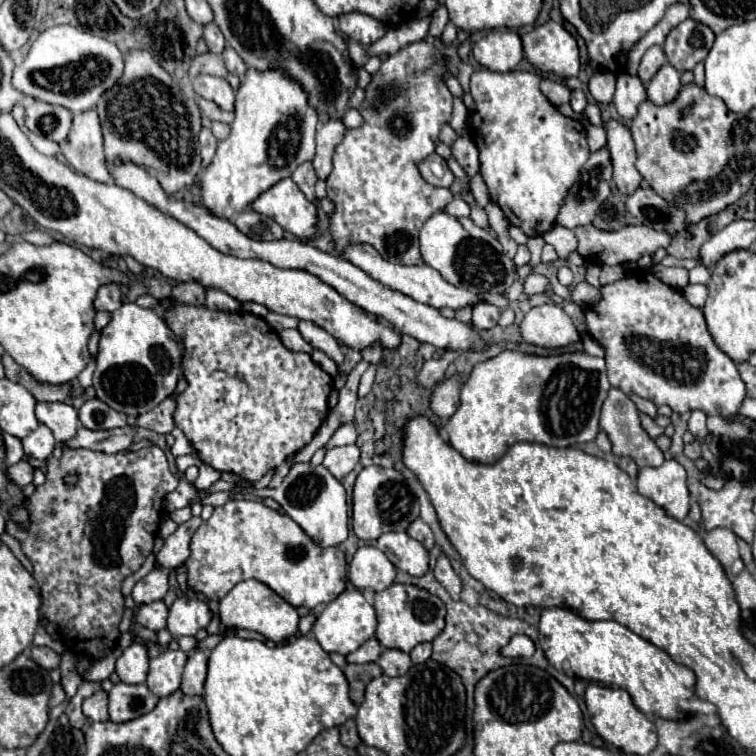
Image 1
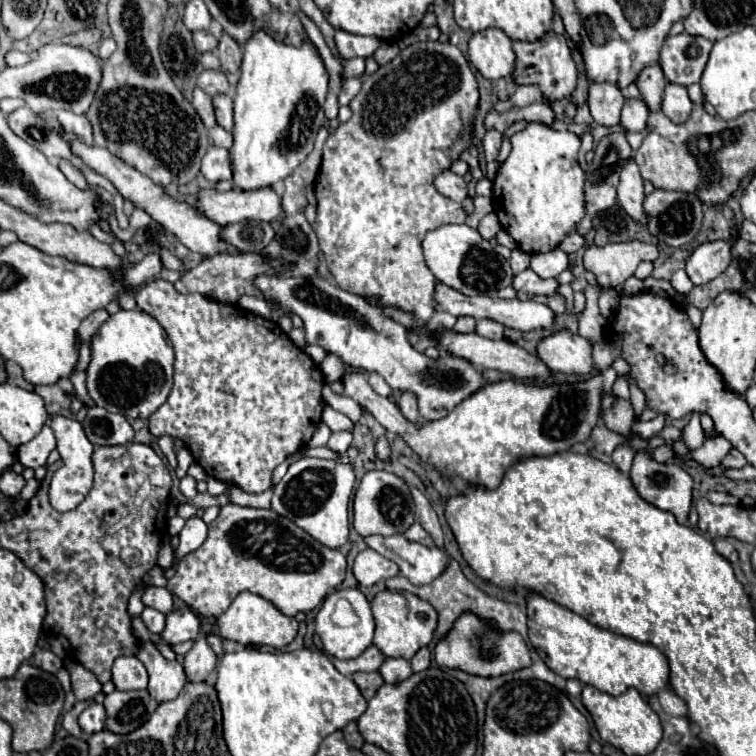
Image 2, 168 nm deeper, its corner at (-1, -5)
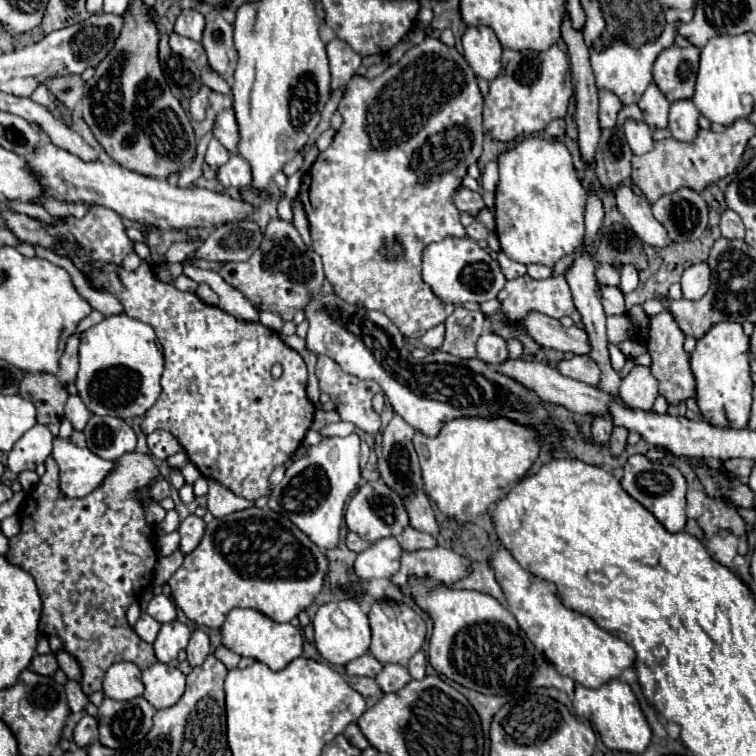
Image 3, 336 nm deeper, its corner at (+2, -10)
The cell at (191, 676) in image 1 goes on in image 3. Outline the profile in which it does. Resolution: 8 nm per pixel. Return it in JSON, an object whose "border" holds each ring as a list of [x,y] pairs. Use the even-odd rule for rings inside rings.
{"border":[[[193,630],[193,636],[189,640],[187,646],[187,662],[191,664],[191,668],[201,666],[205,662],[205,658],[209,656],[209,636],[203,630]]]}

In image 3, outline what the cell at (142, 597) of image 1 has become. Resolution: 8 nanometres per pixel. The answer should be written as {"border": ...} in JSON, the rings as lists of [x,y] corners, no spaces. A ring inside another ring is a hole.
{"border":[[[157,594],[147,604],[147,614],[153,616],[157,622],[165,624],[165,622],[173,622],[175,620],[177,610],[175,610],[175,604],[173,604],[171,598],[167,598],[165,594]]]}

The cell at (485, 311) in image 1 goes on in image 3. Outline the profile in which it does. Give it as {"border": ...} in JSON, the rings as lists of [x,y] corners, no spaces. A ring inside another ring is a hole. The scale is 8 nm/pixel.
{"border":[[[485,328],[483,334],[479,336],[477,340],[477,356],[487,362],[487,364],[493,364],[493,366],[499,366],[503,360],[509,358],[507,354],[507,344],[505,340],[495,334],[491,328]]]}

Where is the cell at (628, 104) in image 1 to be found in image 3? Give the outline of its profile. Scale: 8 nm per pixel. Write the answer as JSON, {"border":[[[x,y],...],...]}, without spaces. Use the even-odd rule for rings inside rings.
{"border":[[[627,118],[627,122],[623,124],[623,130],[625,130],[625,136],[627,136],[627,142],[633,150],[633,154],[645,154],[653,148],[653,140],[651,140],[651,128],[639,120],[631,120]]]}

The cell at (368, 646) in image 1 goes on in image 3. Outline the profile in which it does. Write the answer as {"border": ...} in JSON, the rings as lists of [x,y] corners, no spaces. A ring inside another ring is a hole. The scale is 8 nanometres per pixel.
{"border":[[[363,654],[361,658],[351,660],[345,666],[345,672],[349,676],[369,676],[369,678],[375,678],[381,668],[383,668],[383,664],[377,658],[373,658],[371,654]]]}

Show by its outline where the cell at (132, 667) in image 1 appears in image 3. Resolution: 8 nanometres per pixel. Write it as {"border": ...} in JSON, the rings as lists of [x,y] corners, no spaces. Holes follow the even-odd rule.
{"border":[[[115,662],[103,678],[103,692],[113,700],[131,700],[141,696],[141,670],[133,662]]]}

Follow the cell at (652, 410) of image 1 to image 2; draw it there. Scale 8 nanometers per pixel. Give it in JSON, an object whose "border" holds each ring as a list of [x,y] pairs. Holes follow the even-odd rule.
{"border":[[[620,375],[616,381],[614,381],[614,387],[612,387],[612,393],[620,399],[630,399],[630,391],[628,391],[628,381]]]}

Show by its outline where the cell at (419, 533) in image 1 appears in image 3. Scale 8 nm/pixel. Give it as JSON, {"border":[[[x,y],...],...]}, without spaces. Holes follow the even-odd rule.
{"border":[[[407,526],[407,530],[403,530],[401,534],[401,548],[411,552],[411,550],[419,550],[419,548],[435,548],[437,542],[431,534],[427,532],[419,532],[411,526]]]}

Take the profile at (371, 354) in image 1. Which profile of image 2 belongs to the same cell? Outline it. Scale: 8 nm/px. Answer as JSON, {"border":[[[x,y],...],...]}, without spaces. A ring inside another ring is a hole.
{"border":[[[370,373],[370,375],[368,375],[368,383],[370,383],[370,387],[372,387],[378,395],[388,397],[388,395],[392,393],[392,389],[386,385],[386,381],[382,381],[382,377],[378,377],[378,373]]]}

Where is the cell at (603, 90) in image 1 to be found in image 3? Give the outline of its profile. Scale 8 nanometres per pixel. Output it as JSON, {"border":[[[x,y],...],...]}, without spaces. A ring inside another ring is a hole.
{"border":[[[599,90],[599,126],[613,128],[617,124],[617,114],[623,102],[609,90]]]}

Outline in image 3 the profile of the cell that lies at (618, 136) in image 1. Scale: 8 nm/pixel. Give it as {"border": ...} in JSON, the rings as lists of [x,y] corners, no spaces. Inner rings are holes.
{"border":[[[619,186],[615,190],[615,200],[617,200],[619,212],[627,218],[631,230],[645,244],[651,244],[651,246],[671,244],[665,228],[653,218],[651,204],[647,200],[641,200],[641,196],[637,196],[631,186]]]}

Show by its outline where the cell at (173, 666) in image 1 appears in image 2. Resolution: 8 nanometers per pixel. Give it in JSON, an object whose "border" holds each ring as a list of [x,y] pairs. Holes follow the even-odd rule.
{"border":[[[144,643],[140,647],[138,659],[144,663],[144,667],[148,669],[148,693],[158,701],[170,701],[176,699],[178,693],[182,691],[182,687],[188,683],[184,669],[178,661],[168,661],[160,655],[160,651],[156,649],[154,643]]]}

